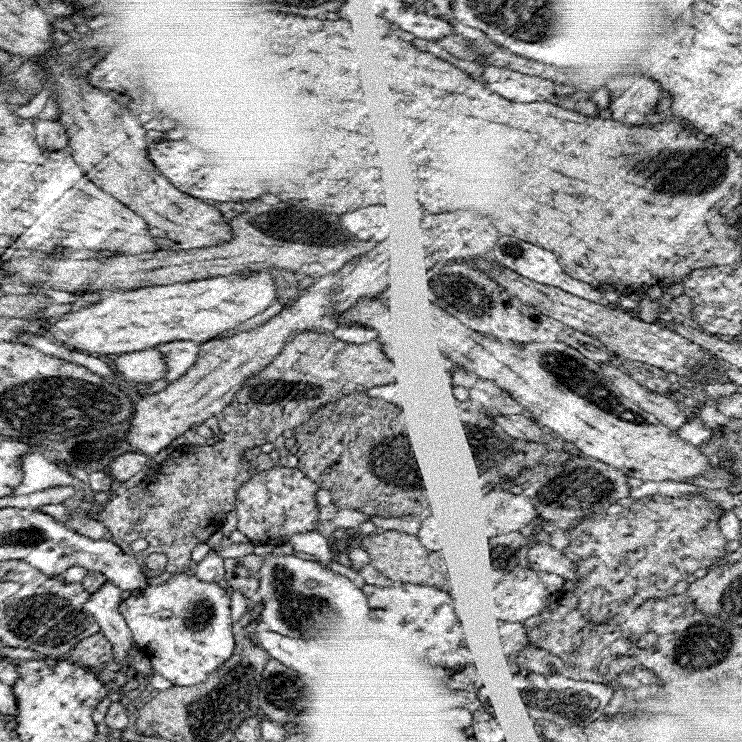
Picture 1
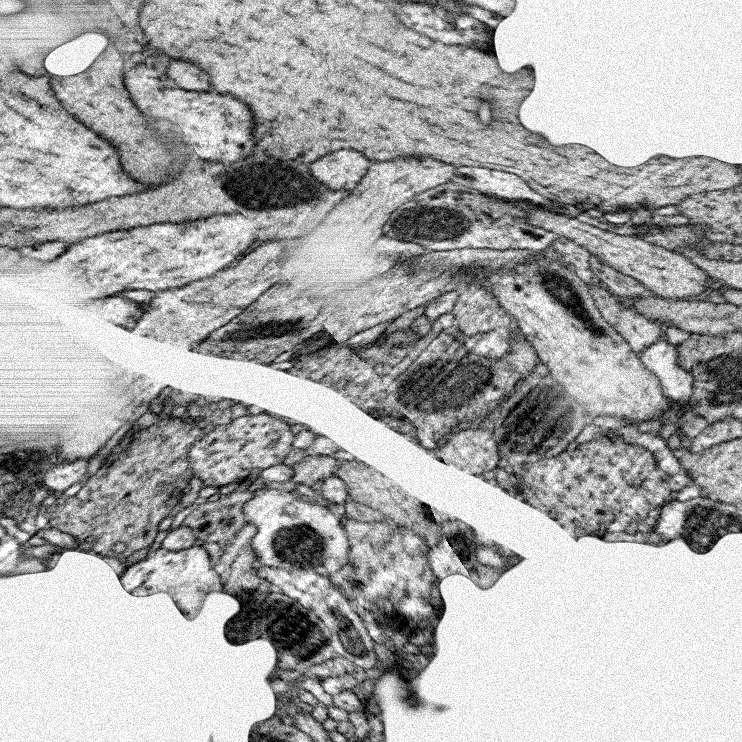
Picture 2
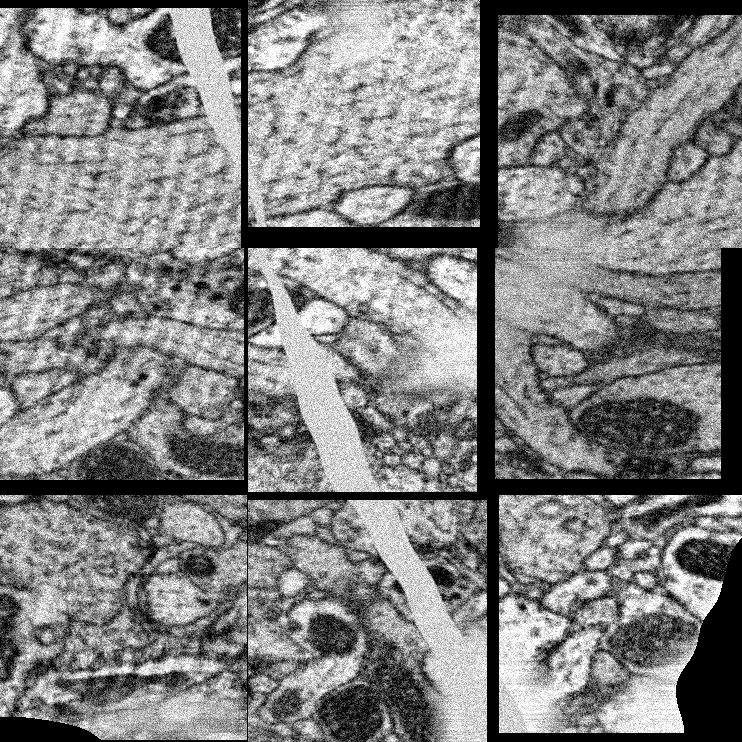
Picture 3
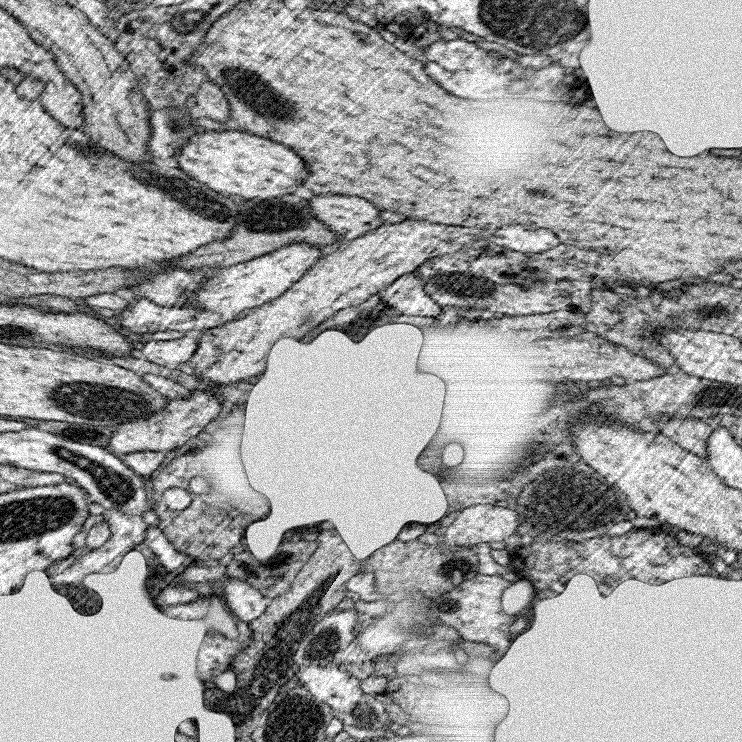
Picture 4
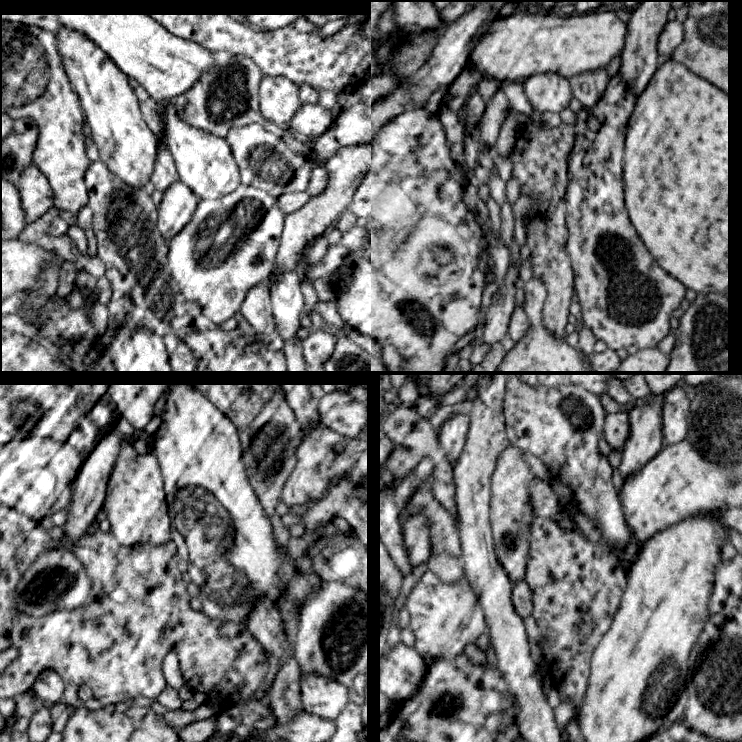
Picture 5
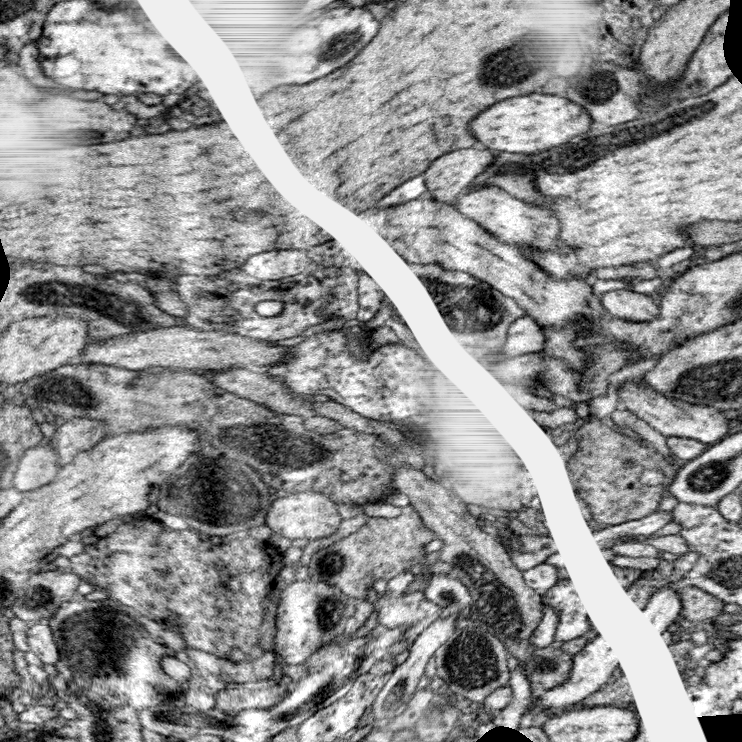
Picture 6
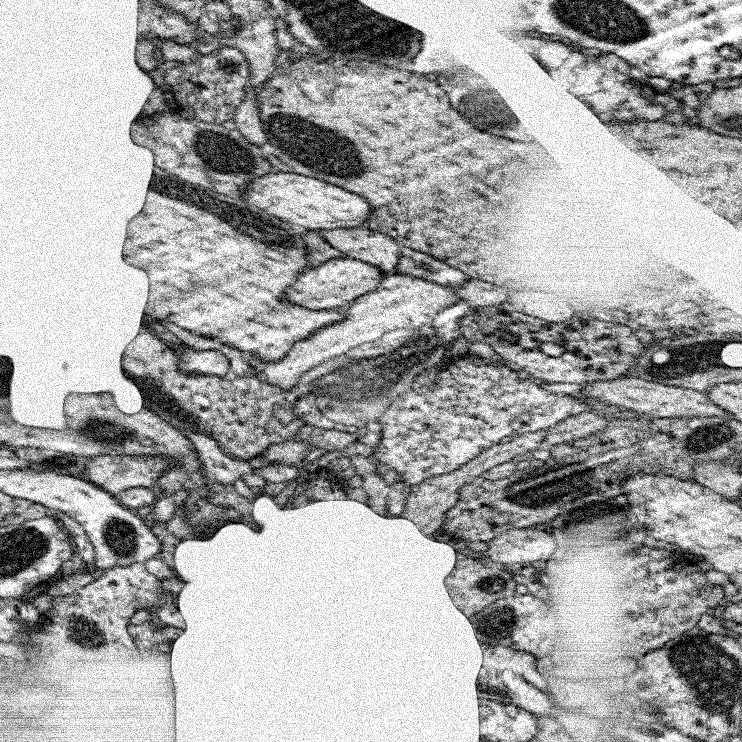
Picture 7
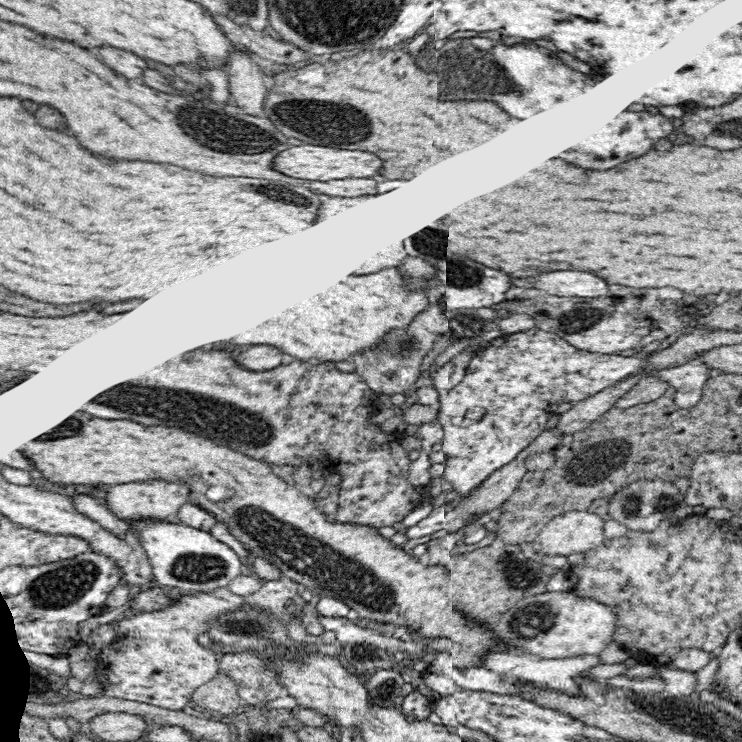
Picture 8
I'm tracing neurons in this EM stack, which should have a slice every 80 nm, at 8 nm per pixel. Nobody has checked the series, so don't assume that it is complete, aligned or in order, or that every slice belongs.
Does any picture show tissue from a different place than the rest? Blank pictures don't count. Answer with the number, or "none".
5

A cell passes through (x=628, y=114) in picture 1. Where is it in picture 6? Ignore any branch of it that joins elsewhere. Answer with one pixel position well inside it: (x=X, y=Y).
(x=87, y=123)

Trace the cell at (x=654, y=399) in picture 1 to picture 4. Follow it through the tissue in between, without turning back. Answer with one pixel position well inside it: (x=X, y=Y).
(x=692, y=436)

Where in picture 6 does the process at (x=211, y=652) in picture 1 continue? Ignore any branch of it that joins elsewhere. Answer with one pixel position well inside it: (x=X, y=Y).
(x=573, y=600)

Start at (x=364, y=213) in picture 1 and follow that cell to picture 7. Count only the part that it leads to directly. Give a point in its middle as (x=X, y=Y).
(x=372, y=248)

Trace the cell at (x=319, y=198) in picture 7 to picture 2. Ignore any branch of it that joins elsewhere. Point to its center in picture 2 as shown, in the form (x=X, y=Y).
(x=207, y=125)

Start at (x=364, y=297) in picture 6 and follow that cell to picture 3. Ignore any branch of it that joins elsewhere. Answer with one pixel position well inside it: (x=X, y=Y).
(x=317, y=317)

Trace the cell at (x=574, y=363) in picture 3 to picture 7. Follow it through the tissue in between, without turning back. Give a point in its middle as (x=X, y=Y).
(x=208, y=362)

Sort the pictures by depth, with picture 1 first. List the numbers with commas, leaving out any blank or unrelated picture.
1, 2, 3, 4, 6, 7, 8

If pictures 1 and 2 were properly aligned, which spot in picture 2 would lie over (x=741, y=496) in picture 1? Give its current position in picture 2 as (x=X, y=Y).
(x=680, y=428)

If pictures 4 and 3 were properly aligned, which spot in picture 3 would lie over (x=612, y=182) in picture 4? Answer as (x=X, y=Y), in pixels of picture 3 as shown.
(x=123, y=206)

